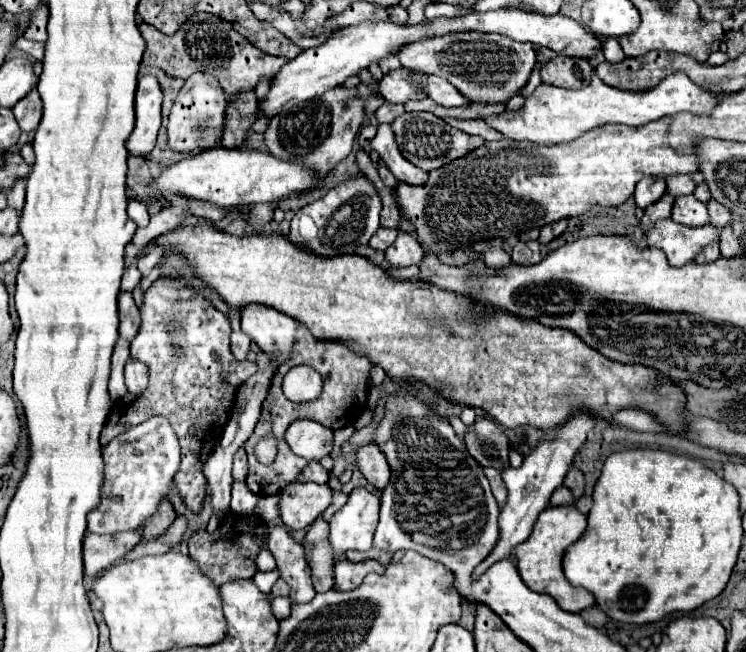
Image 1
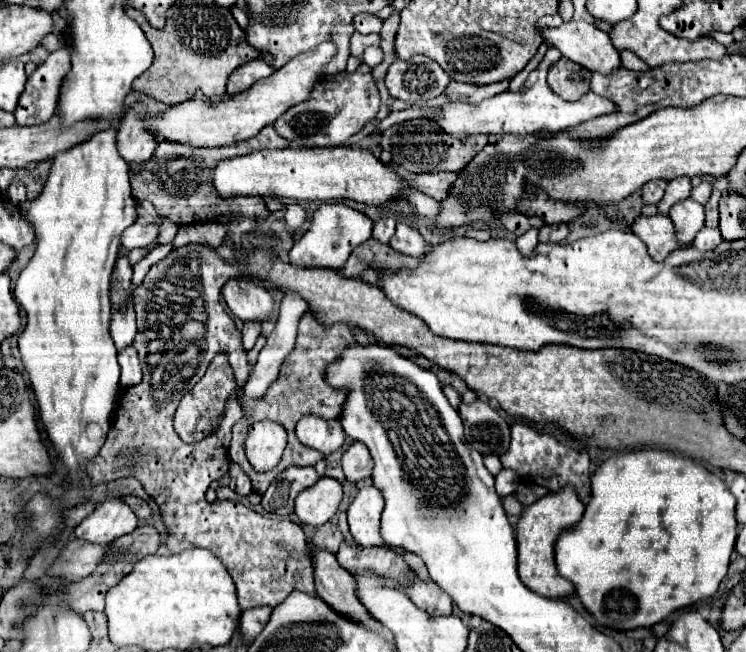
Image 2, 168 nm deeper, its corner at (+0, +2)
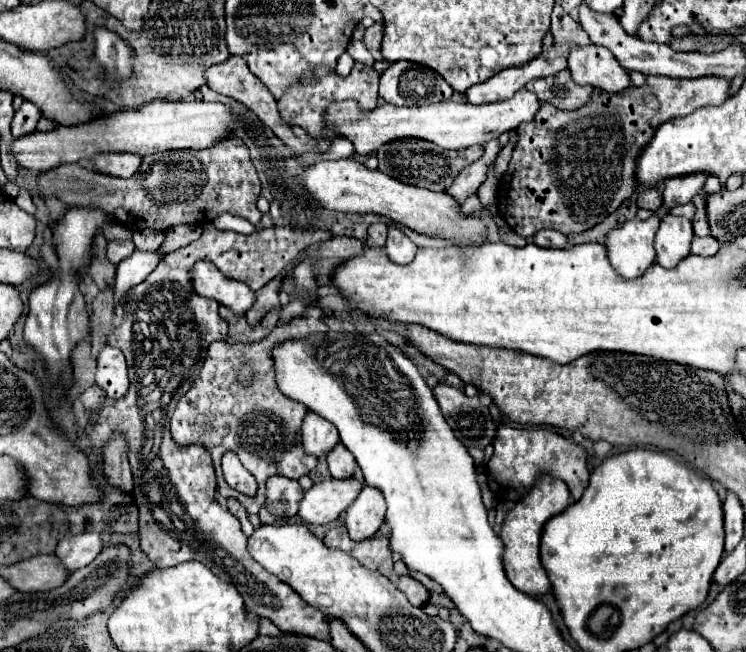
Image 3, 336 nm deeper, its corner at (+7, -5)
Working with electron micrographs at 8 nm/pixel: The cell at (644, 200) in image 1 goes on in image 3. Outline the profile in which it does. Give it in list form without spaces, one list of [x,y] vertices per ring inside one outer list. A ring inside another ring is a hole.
[[[658,187],[646,189],[644,193],[638,195],[638,207],[642,207],[642,209],[658,211],[660,205],[662,205],[662,189],[658,189]]]

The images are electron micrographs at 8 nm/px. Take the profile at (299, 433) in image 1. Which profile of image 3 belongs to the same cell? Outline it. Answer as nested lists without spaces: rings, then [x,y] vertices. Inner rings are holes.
[[[308,413],[304,417],[304,423],[302,423],[302,445],[304,445],[304,449],[310,451],[310,455],[322,457],[336,443],[340,443],[338,429],[330,421],[326,421],[324,417],[320,417],[316,413]]]

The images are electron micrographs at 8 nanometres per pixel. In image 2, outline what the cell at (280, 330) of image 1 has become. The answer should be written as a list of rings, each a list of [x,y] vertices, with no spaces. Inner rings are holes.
[[[245,278],[227,280],[223,286],[223,296],[229,310],[243,322],[269,322],[275,308],[273,294],[261,284],[253,284]]]

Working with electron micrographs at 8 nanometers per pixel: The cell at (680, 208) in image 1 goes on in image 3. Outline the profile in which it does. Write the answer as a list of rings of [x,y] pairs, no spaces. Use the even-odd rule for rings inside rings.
[[[670,213],[664,215],[654,237],[656,263],[666,269],[676,267],[690,253],[692,239],[694,231],[690,219],[674,217]]]

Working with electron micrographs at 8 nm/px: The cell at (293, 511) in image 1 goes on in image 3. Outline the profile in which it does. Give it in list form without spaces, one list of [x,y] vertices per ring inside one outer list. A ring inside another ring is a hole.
[[[354,477],[350,479],[328,479],[312,485],[304,499],[300,501],[300,519],[310,525],[326,525],[344,513],[350,503],[360,495],[362,483]]]

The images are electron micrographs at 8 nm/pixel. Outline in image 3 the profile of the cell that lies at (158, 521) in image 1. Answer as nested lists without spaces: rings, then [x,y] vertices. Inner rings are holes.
[[[116,433],[114,439],[104,443],[104,459],[106,459],[106,479],[120,487],[122,491],[132,489],[132,473],[128,465],[128,443]]]

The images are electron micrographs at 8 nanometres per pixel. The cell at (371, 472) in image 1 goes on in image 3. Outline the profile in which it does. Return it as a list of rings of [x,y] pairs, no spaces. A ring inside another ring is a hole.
[[[338,443],[338,445],[326,455],[326,461],[328,461],[330,475],[332,475],[334,479],[348,479],[348,477],[352,477],[354,467],[356,467],[356,459],[352,457],[350,451],[346,451],[346,447],[344,447],[342,443]]]

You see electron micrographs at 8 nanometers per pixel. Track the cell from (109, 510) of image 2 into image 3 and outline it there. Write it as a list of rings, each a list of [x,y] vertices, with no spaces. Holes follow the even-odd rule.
[[[84,533],[84,535],[76,535],[76,537],[68,537],[68,539],[64,537],[56,545],[54,555],[62,561],[66,571],[72,573],[72,571],[82,569],[88,563],[92,563],[100,551],[102,551],[100,535]]]

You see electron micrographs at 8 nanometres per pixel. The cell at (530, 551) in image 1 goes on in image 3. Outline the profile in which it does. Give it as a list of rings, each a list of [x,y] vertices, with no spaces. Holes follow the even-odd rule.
[[[544,473],[540,479],[534,481],[530,493],[524,499],[520,499],[516,503],[516,507],[506,515],[506,519],[500,527],[500,533],[498,533],[504,543],[502,565],[504,565],[506,577],[518,591],[528,593],[528,595],[544,595],[550,591],[550,581],[540,563],[540,553],[538,553],[540,535],[542,535],[544,523],[568,507],[568,499],[570,499],[570,491],[568,491],[566,483],[558,477]]]

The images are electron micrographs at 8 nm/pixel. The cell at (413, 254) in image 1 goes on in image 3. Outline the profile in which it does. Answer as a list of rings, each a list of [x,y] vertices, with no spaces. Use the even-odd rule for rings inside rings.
[[[388,227],[388,241],[386,241],[386,253],[390,257],[390,261],[398,263],[398,265],[406,265],[414,259],[418,247],[396,227]]]

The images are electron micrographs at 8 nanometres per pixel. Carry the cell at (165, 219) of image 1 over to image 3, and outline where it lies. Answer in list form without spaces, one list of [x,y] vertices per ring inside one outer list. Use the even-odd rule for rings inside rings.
[[[108,241],[106,257],[110,263],[116,265],[116,263],[120,263],[120,259],[124,259],[124,255],[132,253],[132,247],[134,247],[132,241]]]

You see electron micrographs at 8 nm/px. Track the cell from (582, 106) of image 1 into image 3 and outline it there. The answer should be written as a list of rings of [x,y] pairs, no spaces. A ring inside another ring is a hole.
[[[522,87],[510,99],[486,105],[472,105],[468,101],[438,101],[438,103],[426,103],[422,107],[396,107],[392,103],[382,103],[372,111],[362,111],[356,101],[342,101],[342,103],[330,103],[328,109],[324,111],[324,119],[330,127],[336,129],[338,137],[352,141],[354,151],[358,155],[370,155],[376,153],[384,143],[406,137],[424,139],[444,149],[482,145],[492,137],[516,129],[524,121],[532,121],[538,109],[540,101],[536,99],[536,93]]]

